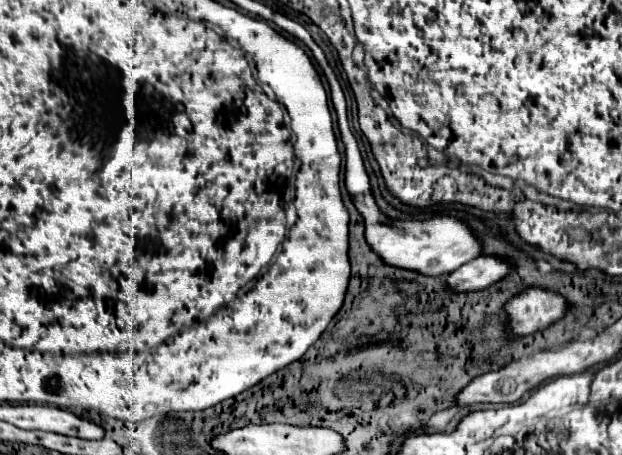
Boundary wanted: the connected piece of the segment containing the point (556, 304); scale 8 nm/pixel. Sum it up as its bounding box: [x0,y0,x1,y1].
[504,287,568,335]

